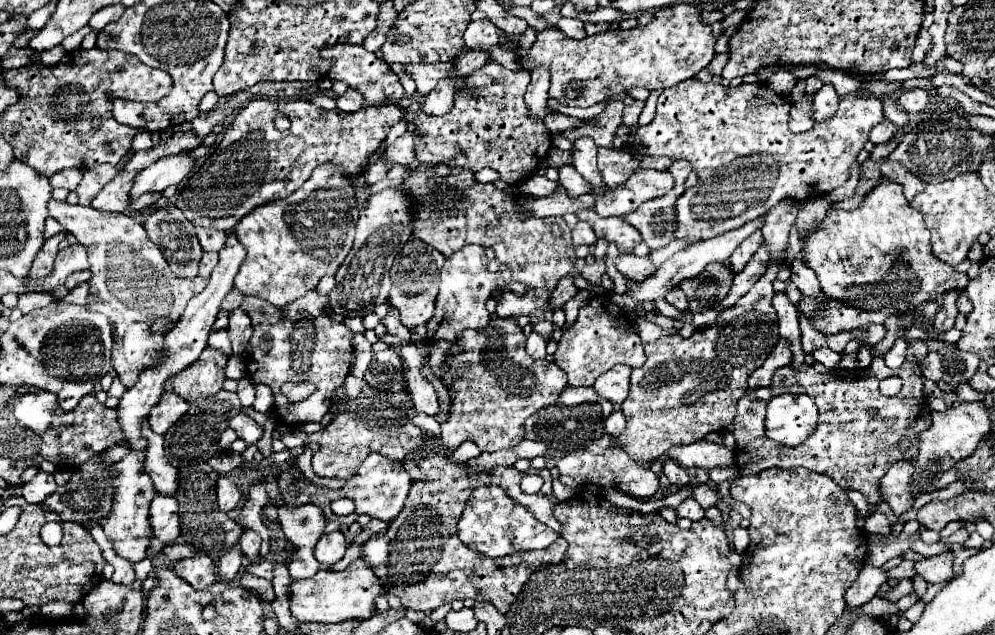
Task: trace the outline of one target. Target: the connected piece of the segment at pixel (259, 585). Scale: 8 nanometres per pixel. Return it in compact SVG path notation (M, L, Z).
M243 574L239 578L241 586L251 590L253 594L257 594L261 600L265 602L273 602L275 600L275 594L273 594L273 586L269 580L263 580L263 578L257 578L257 576L251 576L251 574Z

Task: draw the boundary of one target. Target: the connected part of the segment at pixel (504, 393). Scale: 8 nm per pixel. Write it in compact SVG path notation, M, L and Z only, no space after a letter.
M497 318L491 320L491 324L479 332L465 330L459 334L457 344L461 346L459 354L447 354L447 362L443 362L443 382L451 390L453 406L451 416L445 424L441 424L441 442L455 450L461 442L471 440L481 450L499 450L509 448L523 440L523 424L525 420L539 412L543 406L555 404L559 400L559 394L567 386L567 374L557 368L555 364L547 364L547 360L531 360L525 352L525 334L517 326L513 318Z

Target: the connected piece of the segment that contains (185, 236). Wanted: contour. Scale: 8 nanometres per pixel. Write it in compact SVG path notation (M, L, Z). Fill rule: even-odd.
M169 204L165 208L153 210L145 222L145 230L151 242L161 248L167 262L179 264L179 278L197 276L203 250L195 236L193 224L183 218L183 212L177 210L177 206Z

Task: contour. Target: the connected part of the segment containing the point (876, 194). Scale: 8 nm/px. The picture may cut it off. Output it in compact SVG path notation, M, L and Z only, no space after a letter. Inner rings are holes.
M881 178L877 186L865 194L863 202L855 210L839 210L829 208L821 228L807 230L801 240L801 254L805 266L809 266L819 282L823 294L835 298L837 302L847 302L847 306L859 306L861 310L881 310L881 308L897 308L899 312L907 312L909 306L919 306L927 300L937 300L941 294L953 288L965 288L969 284L967 274L955 272L949 264L935 258L929 244L929 230L919 212L915 212L903 196L903 186Z

